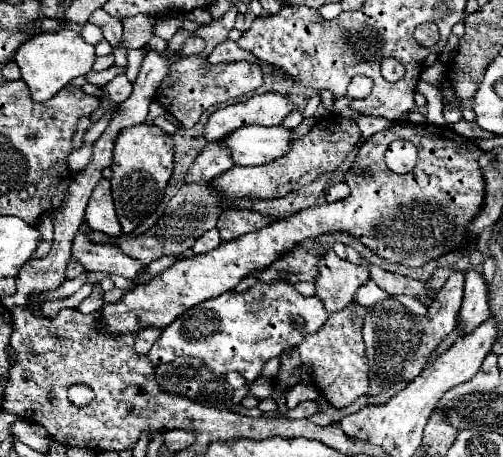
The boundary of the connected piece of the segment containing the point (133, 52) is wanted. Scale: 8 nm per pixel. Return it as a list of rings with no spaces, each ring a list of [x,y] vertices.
[[[129,49],[127,51],[127,63],[129,63],[129,71],[125,73],[129,81],[135,81],[137,73],[139,73],[139,67],[141,67],[141,61],[145,57],[145,49]]]

